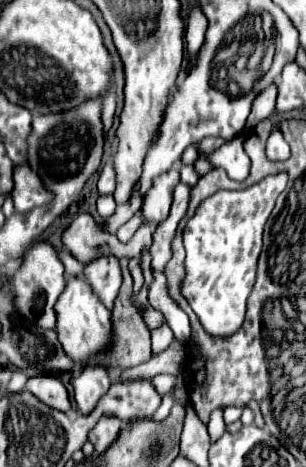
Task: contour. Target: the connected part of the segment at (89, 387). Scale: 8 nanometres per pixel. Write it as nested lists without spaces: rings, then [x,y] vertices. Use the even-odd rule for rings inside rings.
[[[88,365],[80,371],[80,377],[74,379],[74,399],[82,415],[90,415],[100,401],[100,397],[108,391],[110,377],[108,371],[100,365]]]

